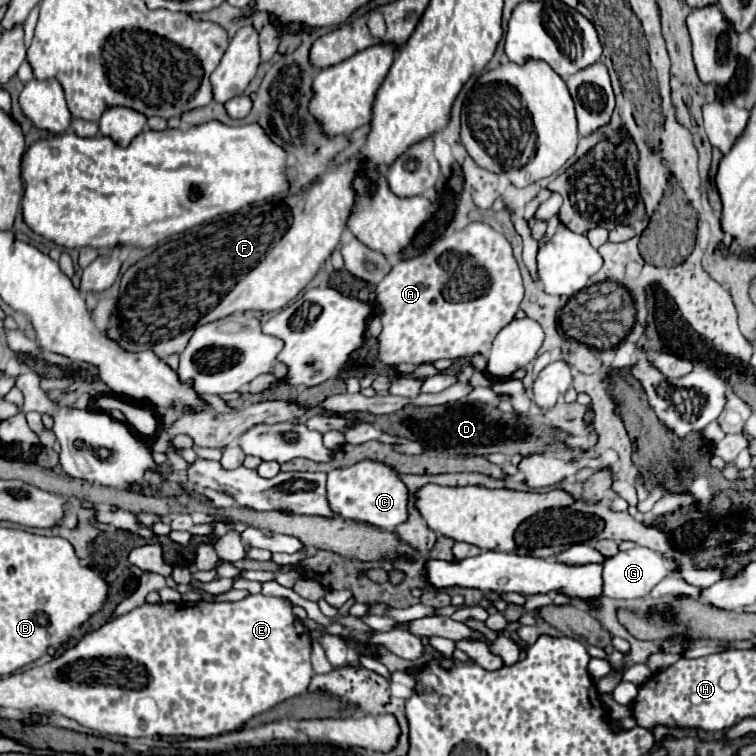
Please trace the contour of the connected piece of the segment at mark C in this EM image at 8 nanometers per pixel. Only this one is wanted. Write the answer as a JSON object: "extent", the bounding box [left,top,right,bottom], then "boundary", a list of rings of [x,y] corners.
{"extent":[327,461,409,531],"boundary":[[[359,461],[347,469],[335,469],[327,479],[327,501],[331,511],[345,519],[365,521],[369,525],[393,531],[397,525],[409,519],[407,485],[399,479],[399,473],[379,461]]]}

